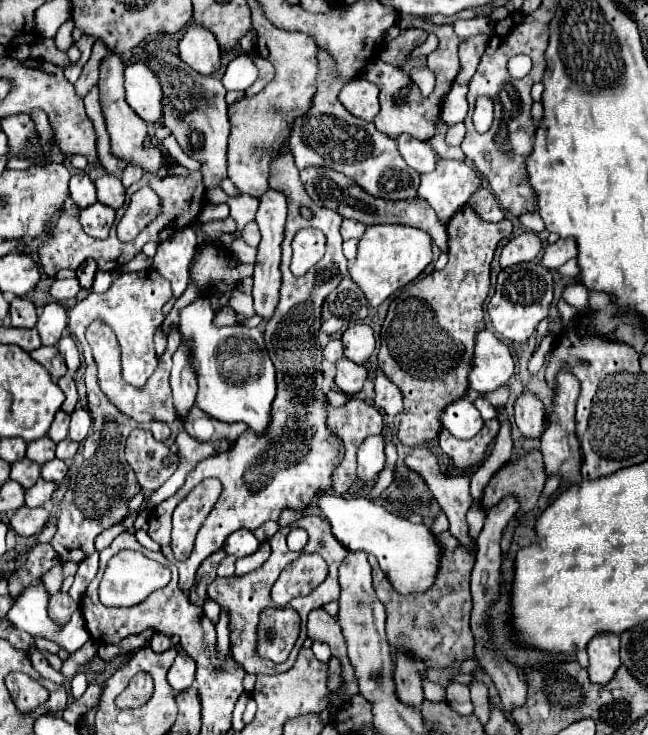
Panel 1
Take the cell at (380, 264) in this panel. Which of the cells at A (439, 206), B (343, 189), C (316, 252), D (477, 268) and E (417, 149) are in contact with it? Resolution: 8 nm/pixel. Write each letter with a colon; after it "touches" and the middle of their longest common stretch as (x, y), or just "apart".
A: apart
B: touches (406, 225)
C: apart
D: touches (404, 285)
E: apart

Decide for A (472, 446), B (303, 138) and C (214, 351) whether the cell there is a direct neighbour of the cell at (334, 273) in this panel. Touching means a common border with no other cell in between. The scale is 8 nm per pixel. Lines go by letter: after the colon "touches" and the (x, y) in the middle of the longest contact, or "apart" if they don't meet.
A: apart
B: touches (293, 158)
C: touches (275, 382)

